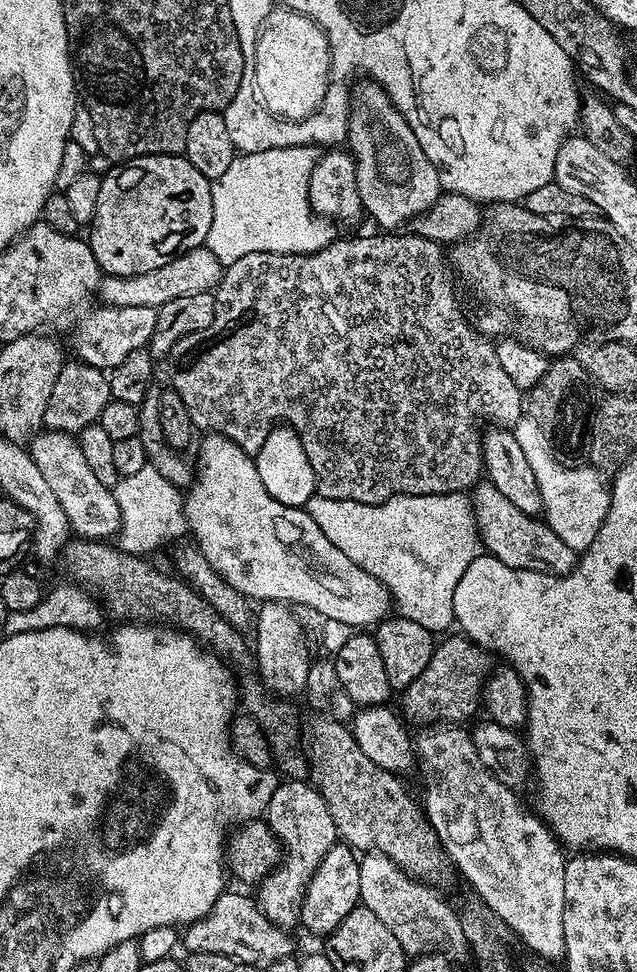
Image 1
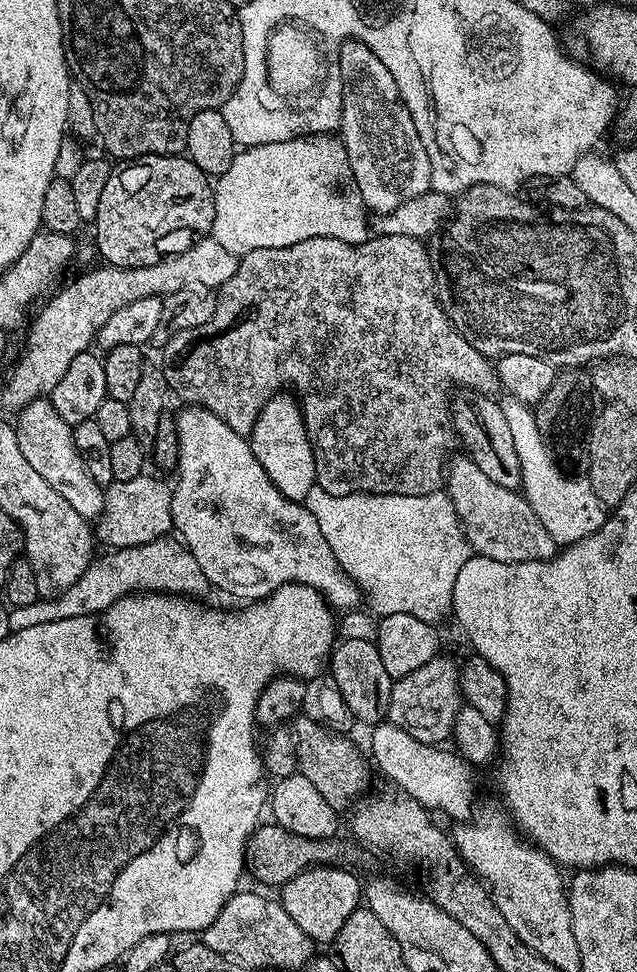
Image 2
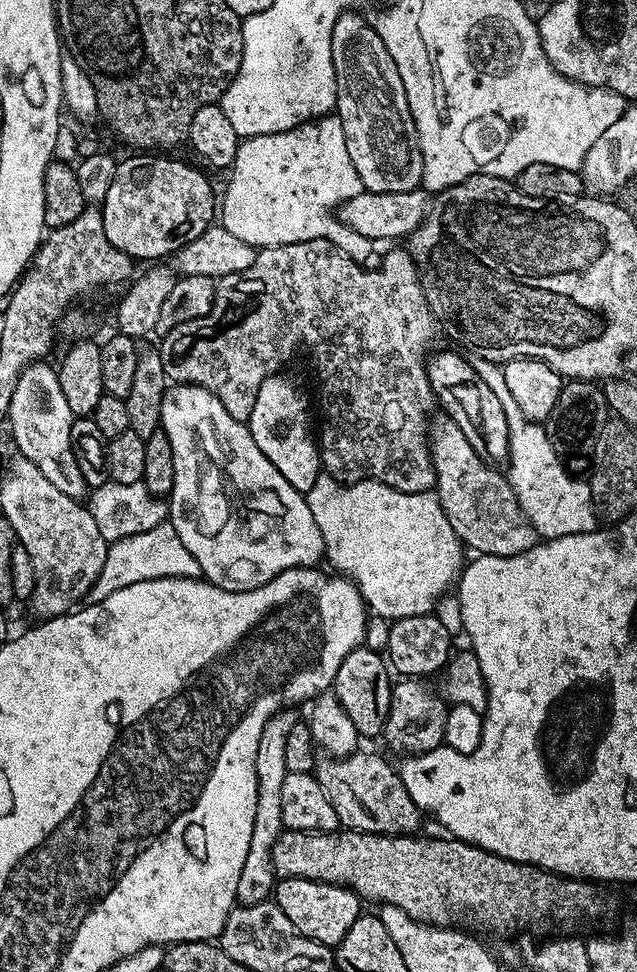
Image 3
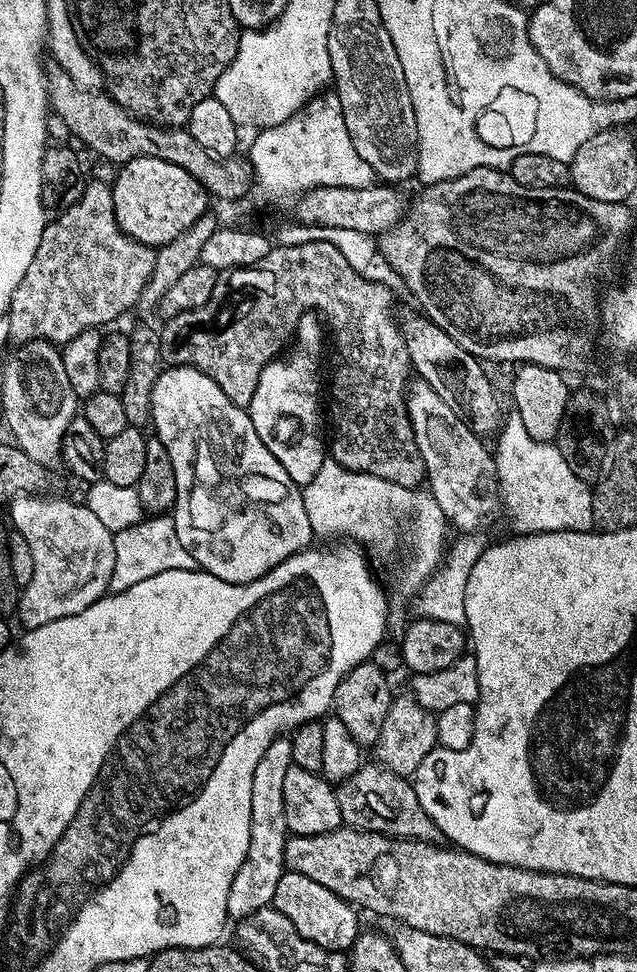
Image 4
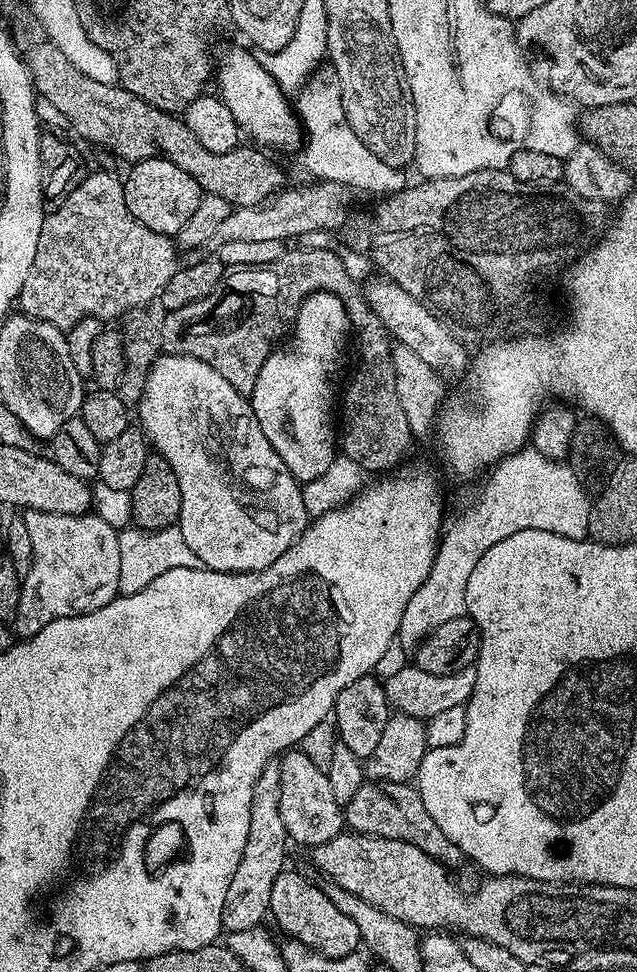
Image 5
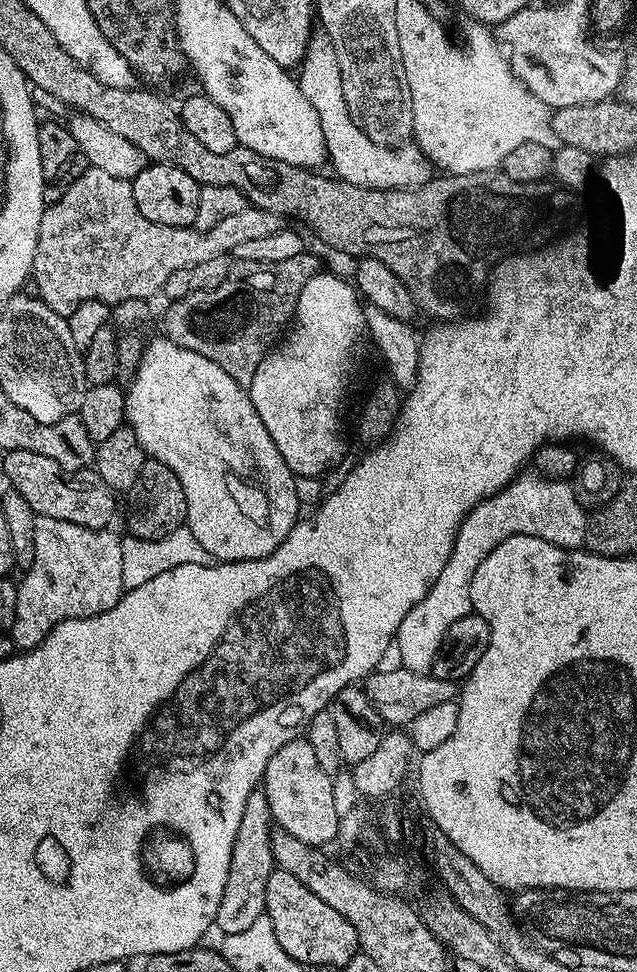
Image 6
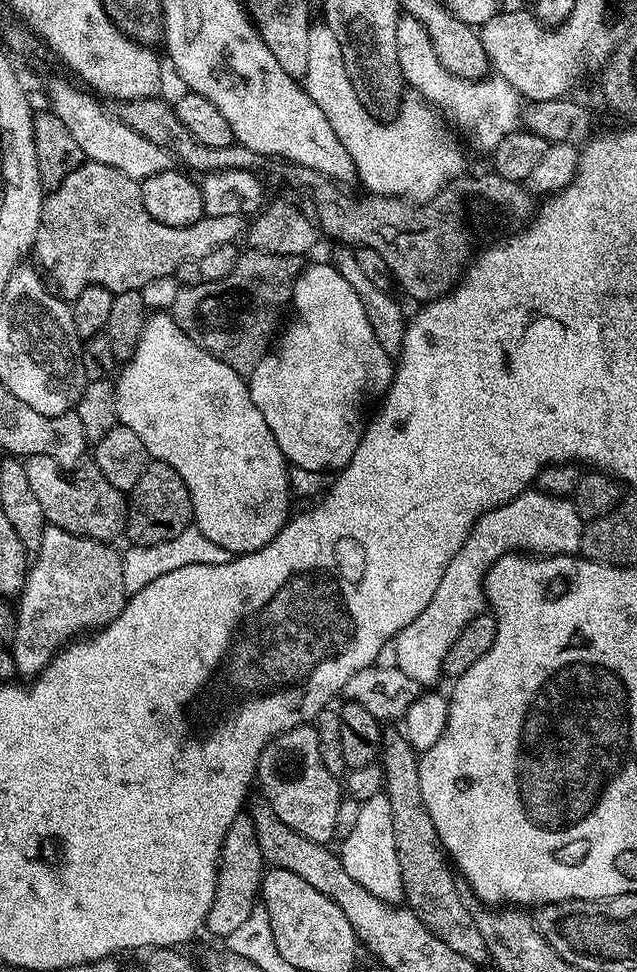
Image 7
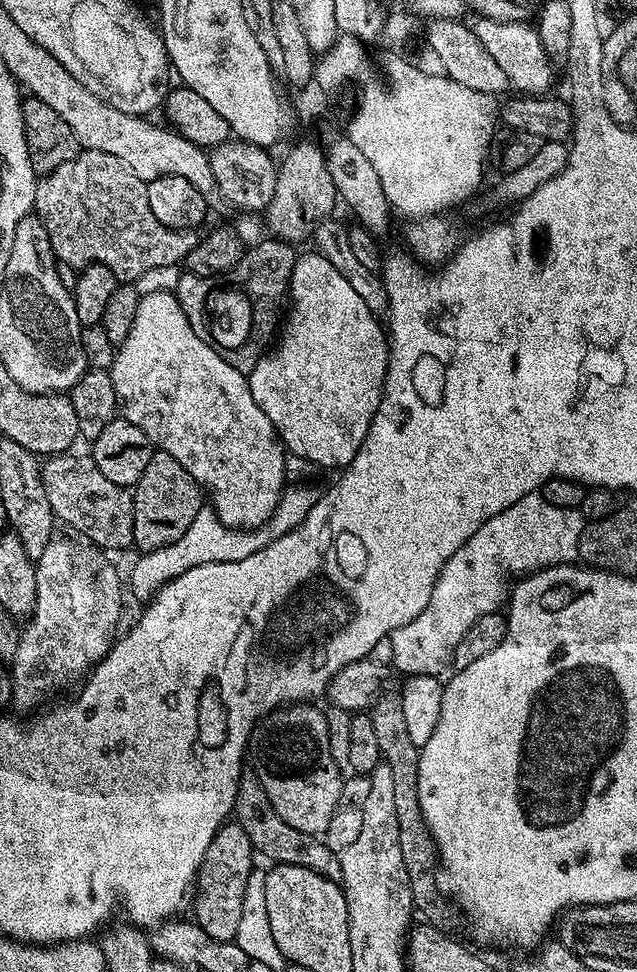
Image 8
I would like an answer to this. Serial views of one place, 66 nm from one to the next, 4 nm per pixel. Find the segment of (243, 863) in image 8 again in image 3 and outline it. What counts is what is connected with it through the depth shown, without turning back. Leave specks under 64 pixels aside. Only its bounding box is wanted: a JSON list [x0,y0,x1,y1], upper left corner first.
[236,709,300,906]

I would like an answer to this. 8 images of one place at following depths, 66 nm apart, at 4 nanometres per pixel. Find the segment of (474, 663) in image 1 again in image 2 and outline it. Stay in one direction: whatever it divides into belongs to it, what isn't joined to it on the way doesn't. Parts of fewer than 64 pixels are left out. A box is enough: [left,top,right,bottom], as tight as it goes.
[387,654,462,745]

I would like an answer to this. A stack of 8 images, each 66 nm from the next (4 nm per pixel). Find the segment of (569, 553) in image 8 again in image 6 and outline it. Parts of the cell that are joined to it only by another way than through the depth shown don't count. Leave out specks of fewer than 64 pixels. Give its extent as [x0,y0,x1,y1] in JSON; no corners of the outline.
[394,474,589,673]

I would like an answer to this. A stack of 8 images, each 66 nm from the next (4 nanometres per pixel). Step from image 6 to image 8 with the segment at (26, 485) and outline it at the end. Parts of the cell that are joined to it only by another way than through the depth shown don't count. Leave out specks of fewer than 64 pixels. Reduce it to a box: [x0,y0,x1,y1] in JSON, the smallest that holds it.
[40,454,134,548]

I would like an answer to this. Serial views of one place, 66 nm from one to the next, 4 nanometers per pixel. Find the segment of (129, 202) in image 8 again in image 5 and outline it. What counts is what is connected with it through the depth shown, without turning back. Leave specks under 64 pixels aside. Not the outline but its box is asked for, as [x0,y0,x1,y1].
[18,171,354,330]

